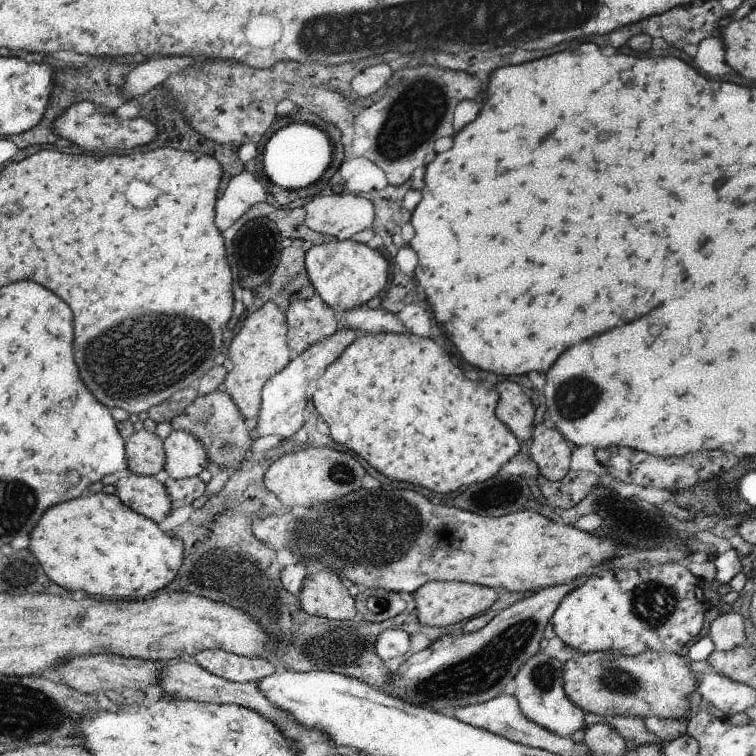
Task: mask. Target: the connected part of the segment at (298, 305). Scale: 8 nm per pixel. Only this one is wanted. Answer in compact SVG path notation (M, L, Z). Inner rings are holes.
M313 294L309 300L295 300L285 310L287 320L287 346L289 356L299 356L309 346L333 336L337 328L335 312L327 306L321 296Z

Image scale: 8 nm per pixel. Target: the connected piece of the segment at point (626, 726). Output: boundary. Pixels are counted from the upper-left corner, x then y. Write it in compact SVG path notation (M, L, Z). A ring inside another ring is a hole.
M585 714L585 724L587 724L587 728L595 726L595 724L609 724L619 734L619 738L633 740L635 746L659 744L659 738L645 728L643 718L625 718L625 716L603 718L603 716L595 716L595 714Z

